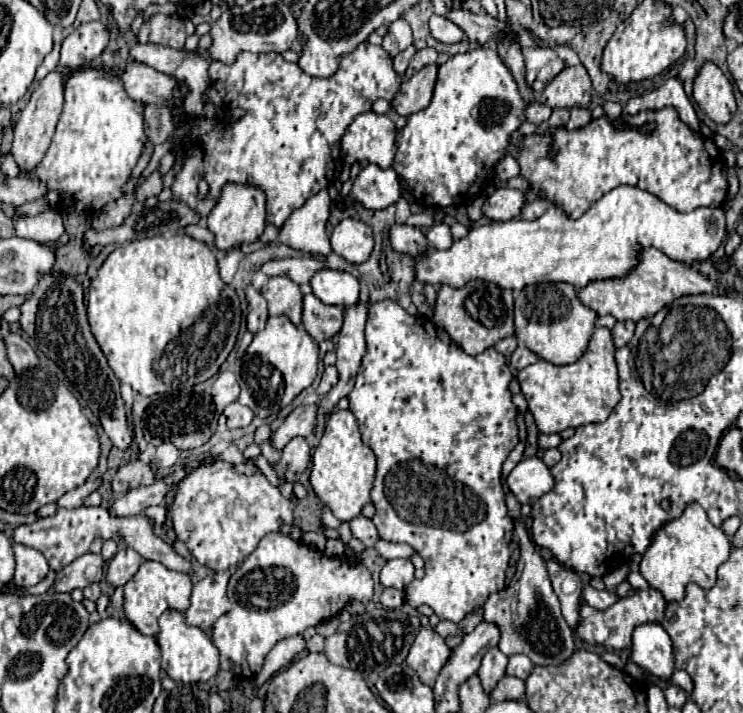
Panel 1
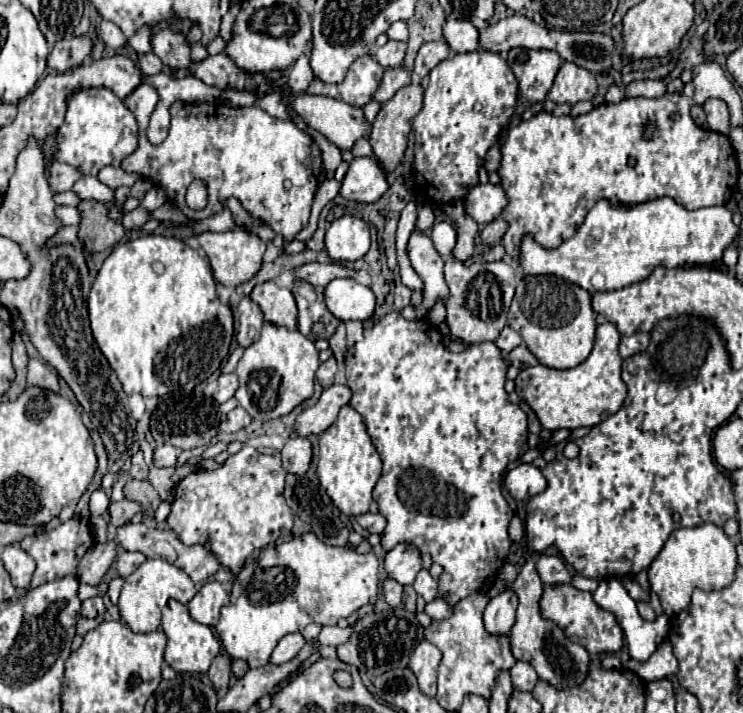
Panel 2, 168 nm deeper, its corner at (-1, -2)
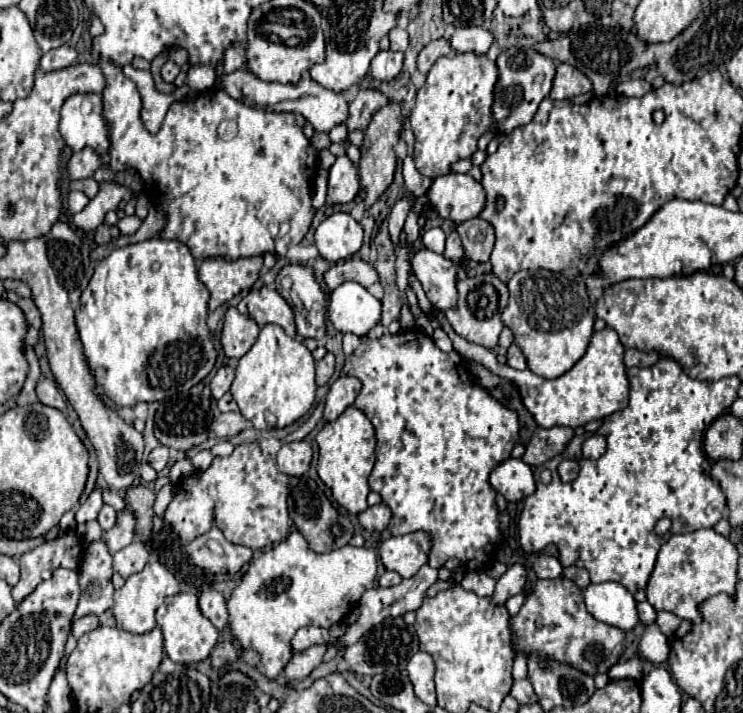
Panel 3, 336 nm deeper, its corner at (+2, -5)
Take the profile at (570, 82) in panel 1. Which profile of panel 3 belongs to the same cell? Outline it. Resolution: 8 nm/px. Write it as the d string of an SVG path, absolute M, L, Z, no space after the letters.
M559 63L557 73L553 79L553 89L551 89L551 99L573 99L581 93L591 91L591 81L573 65L569 63Z

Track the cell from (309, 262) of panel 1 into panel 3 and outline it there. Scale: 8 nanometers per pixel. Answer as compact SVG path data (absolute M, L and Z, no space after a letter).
M343 259L335 263L327 273L325 273L325 283L333 291L345 281L357 281L363 287L369 287L373 283L379 283L379 275L373 265L365 263L363 259Z

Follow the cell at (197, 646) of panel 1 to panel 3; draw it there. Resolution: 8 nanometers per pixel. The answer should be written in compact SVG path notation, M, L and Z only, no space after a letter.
M183 591L173 597L167 597L165 603L157 609L157 625L161 627L163 637L165 637L165 651L175 663L189 665L189 663L197 663L197 661L205 659L219 639L219 631L201 613L197 601L199 601L199 597L195 593Z

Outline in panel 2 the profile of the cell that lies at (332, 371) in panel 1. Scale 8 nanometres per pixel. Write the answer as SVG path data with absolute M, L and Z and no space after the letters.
M330 358L326 362L320 364L318 372L316 372L316 380L322 384L322 388L330 388L334 384L334 376L336 376L338 368L336 368L336 360Z

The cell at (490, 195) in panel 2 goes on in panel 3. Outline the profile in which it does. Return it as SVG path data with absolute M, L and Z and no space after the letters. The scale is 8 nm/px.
M447 173L439 175L429 191L429 205L443 217L453 223L473 219L481 213L485 205L485 191L481 183L465 173Z

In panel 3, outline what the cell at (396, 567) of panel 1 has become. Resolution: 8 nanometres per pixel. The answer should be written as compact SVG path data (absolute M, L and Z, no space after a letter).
M417 531L401 537L381 541L379 555L385 569L397 571L401 577L413 577L421 565L427 563L431 551L431 537L427 531Z

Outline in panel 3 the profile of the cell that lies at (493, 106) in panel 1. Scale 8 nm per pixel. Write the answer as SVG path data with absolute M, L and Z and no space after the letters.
M457 53L453 57L439 57L431 71L427 73L425 85L417 91L417 103L411 113L411 129L415 135L415 163L417 169L435 179L439 175L451 173L451 165L459 159L471 159L477 151L477 139L491 127L493 115L493 87L497 83L497 65L487 57L477 57L473 53Z

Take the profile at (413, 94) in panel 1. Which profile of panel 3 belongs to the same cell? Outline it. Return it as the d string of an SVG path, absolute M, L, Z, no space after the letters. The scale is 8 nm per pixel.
M387 103L383 109L379 109L365 133L365 141L361 145L361 161L359 161L359 181L361 189L365 195L365 207L371 207L383 193L385 189L393 183L393 173L395 173L395 143L399 141L399 115L401 115L401 105L397 103Z

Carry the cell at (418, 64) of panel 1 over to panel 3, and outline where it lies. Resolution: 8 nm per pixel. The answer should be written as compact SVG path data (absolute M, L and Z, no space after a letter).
M435 39L435 41L431 41L429 45L425 45L423 51L419 53L417 67L419 67L421 73L429 73L431 65L433 65L439 57L451 55L451 53L453 53L453 49L451 49L451 45L449 45L447 39Z

